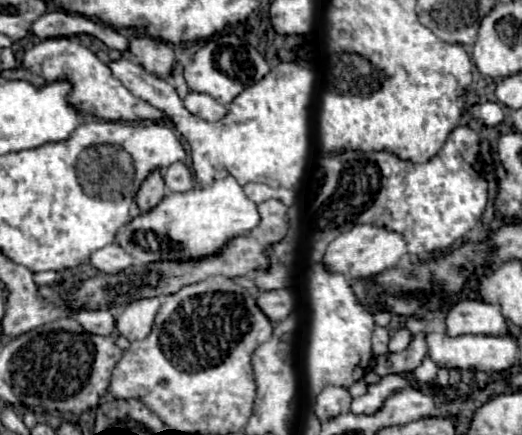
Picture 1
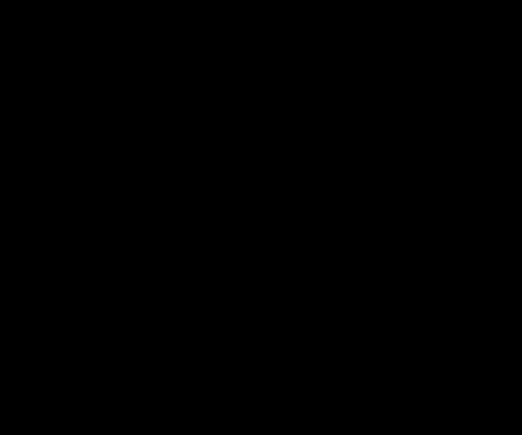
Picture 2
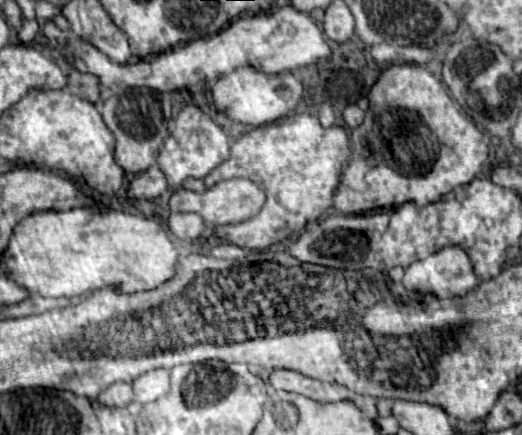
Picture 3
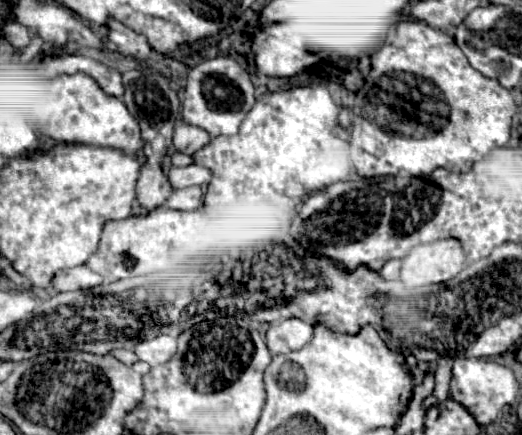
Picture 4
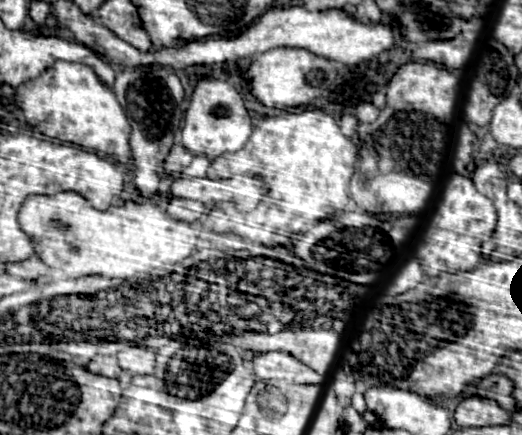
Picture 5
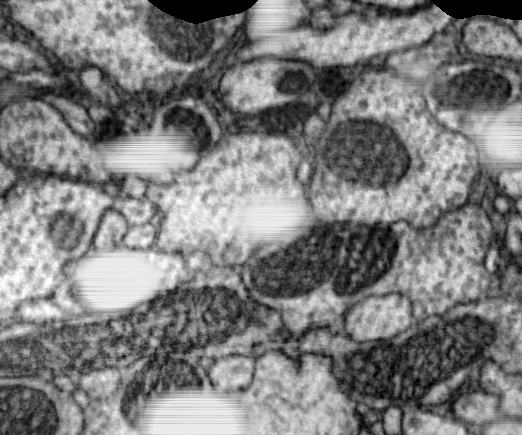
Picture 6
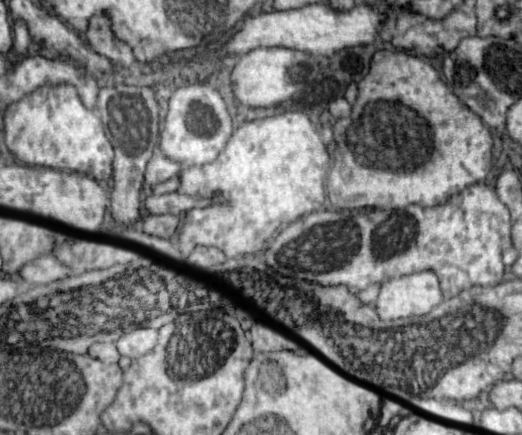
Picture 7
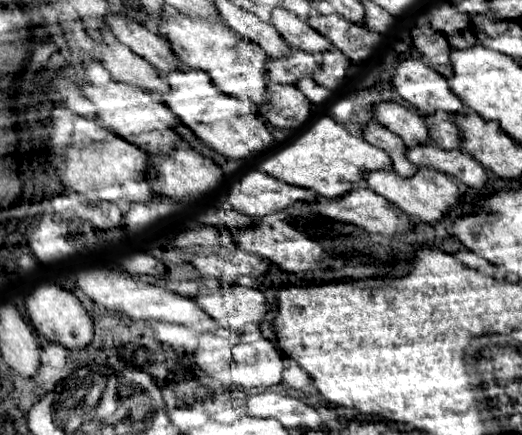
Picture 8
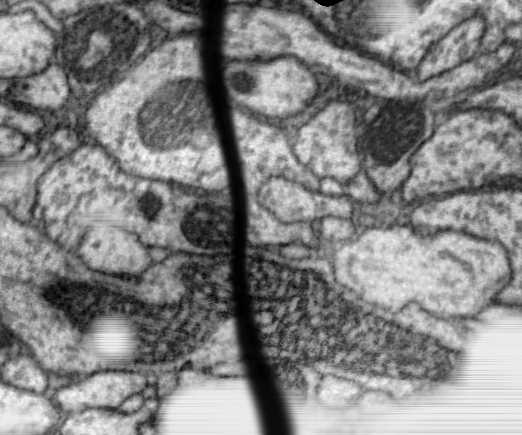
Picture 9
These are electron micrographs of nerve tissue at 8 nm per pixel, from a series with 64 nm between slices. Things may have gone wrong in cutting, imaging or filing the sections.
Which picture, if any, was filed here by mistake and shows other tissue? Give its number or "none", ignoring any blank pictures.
8

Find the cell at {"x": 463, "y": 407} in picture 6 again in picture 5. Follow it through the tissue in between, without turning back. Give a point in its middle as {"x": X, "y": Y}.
{"x": 498, "y": 387}

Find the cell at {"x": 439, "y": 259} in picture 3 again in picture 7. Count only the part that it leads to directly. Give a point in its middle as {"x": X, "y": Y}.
{"x": 417, "y": 294}

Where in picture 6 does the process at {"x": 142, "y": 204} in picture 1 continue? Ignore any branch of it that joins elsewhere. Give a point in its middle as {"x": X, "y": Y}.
{"x": 112, "y": 230}

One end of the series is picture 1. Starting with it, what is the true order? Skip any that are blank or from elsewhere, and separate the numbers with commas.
1, 6, 4, 7, 5, 9, 3

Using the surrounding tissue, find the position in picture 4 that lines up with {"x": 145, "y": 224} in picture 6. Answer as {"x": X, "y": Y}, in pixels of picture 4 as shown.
{"x": 186, "y": 189}

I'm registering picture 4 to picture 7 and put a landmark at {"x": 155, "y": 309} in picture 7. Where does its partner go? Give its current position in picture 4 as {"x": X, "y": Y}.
{"x": 175, "y": 318}

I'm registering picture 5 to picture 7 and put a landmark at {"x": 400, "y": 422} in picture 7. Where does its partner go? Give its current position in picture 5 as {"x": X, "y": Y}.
{"x": 368, "y": 433}

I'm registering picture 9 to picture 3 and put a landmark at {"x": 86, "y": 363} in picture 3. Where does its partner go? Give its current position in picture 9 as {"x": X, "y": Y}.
{"x": 417, "y": 376}

